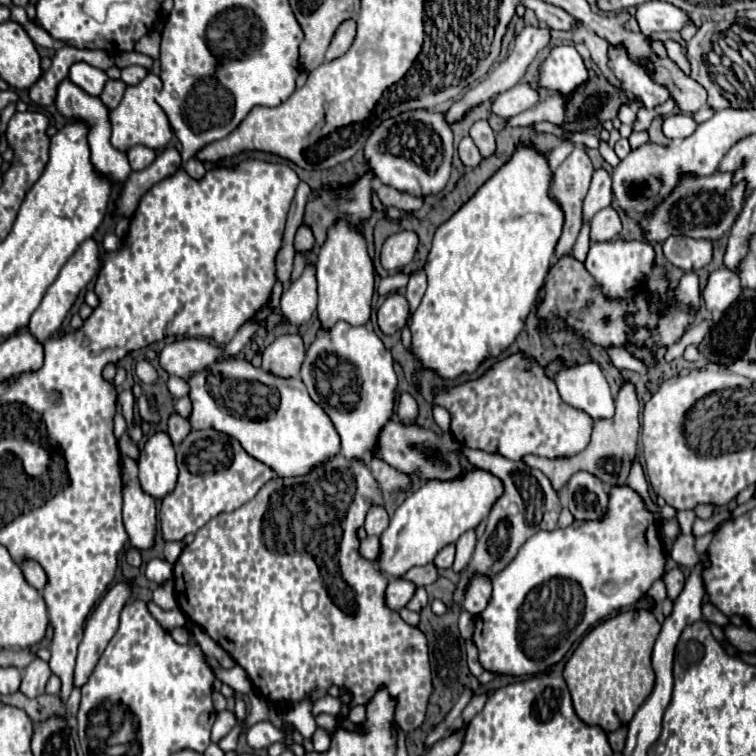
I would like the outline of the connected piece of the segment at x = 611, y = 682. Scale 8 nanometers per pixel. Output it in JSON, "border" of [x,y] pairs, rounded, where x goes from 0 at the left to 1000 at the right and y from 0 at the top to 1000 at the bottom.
{"border":[[[836,806],[791,824],[767,848],[746,882],[746,898],[757,919],[759,940],[772,956],[791,959],[802,970],[833,956],[865,909],[860,866],[870,837],[873,824],[860,808]]]}

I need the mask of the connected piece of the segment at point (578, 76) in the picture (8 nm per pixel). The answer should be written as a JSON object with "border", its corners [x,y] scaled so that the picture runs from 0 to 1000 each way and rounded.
{"border":[[[738,60],[714,89],[712,115],[738,120],[743,126],[757,123],[767,110],[778,104],[778,91],[759,60]]]}

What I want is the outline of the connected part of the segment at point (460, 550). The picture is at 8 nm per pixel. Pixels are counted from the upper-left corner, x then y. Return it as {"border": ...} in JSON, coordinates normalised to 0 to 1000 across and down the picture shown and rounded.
{"border":[[[627,700],[616,702],[616,705],[603,716],[603,742],[601,742],[601,747],[598,747],[601,755],[611,755],[611,753],[619,747],[624,731],[627,731],[627,721],[630,721],[630,705],[627,705]]]}

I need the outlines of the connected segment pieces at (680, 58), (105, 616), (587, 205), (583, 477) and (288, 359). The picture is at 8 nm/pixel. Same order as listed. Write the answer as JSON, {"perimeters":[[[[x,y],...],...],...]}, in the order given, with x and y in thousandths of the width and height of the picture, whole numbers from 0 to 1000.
{"perimeters":[[[[881,54],[878,62],[881,62],[884,75],[886,75],[894,86],[899,86],[899,91],[902,91],[905,97],[913,97],[913,94],[910,94],[910,78],[907,78],[907,70],[902,67],[902,62],[899,62],[894,54]]],[[[153,771],[151,776],[143,779],[143,784],[132,792],[130,803],[116,816],[111,845],[103,856],[103,869],[98,882],[98,909],[106,911],[119,898],[132,866],[138,864],[138,856],[143,853],[143,845],[148,845],[148,840],[153,837],[153,824],[169,790],[172,790],[172,774]]],[[[791,224],[783,234],[780,253],[772,263],[772,276],[770,276],[770,295],[778,295],[794,276],[804,274],[810,269],[810,239],[807,231],[799,224]]],[[[767,623],[754,634],[743,655],[743,668],[751,671],[765,689],[791,689],[804,673],[804,649],[786,628]]],[[[370,443],[362,448],[347,467],[347,488],[381,501],[381,499],[397,499],[397,485],[402,478],[402,454],[397,443]]]]}

